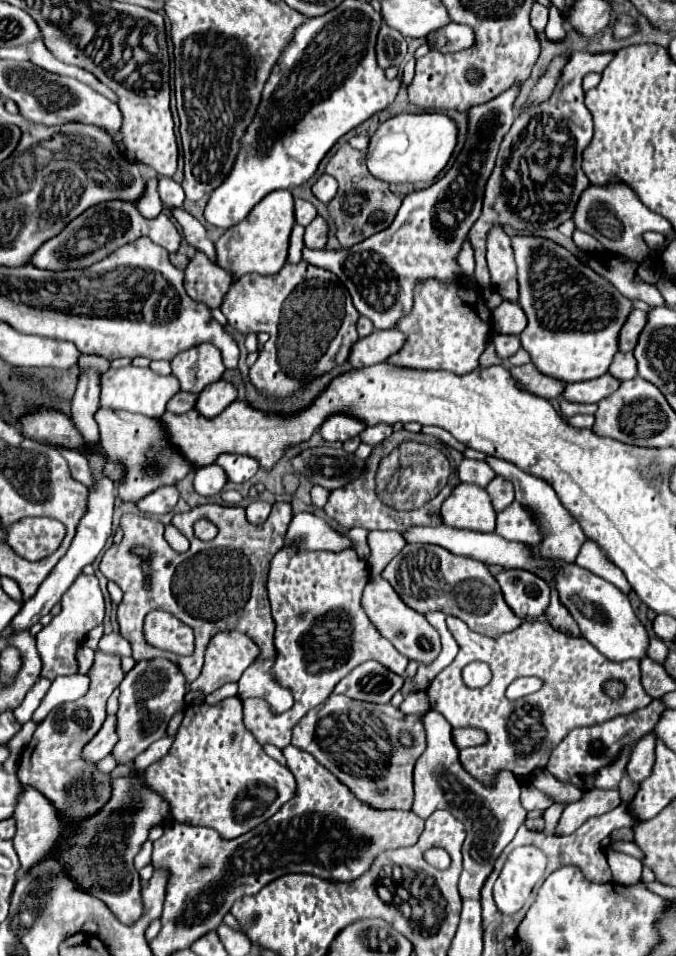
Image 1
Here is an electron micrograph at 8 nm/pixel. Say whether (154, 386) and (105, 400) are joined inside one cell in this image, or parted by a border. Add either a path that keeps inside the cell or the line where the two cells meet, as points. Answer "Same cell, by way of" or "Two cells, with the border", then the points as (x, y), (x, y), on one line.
Same cell, by way of (156, 389)

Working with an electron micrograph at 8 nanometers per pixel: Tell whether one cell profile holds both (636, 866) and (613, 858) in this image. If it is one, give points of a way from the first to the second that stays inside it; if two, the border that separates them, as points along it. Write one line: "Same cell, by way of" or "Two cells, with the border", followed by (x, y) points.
Same cell, by way of (624, 867)

